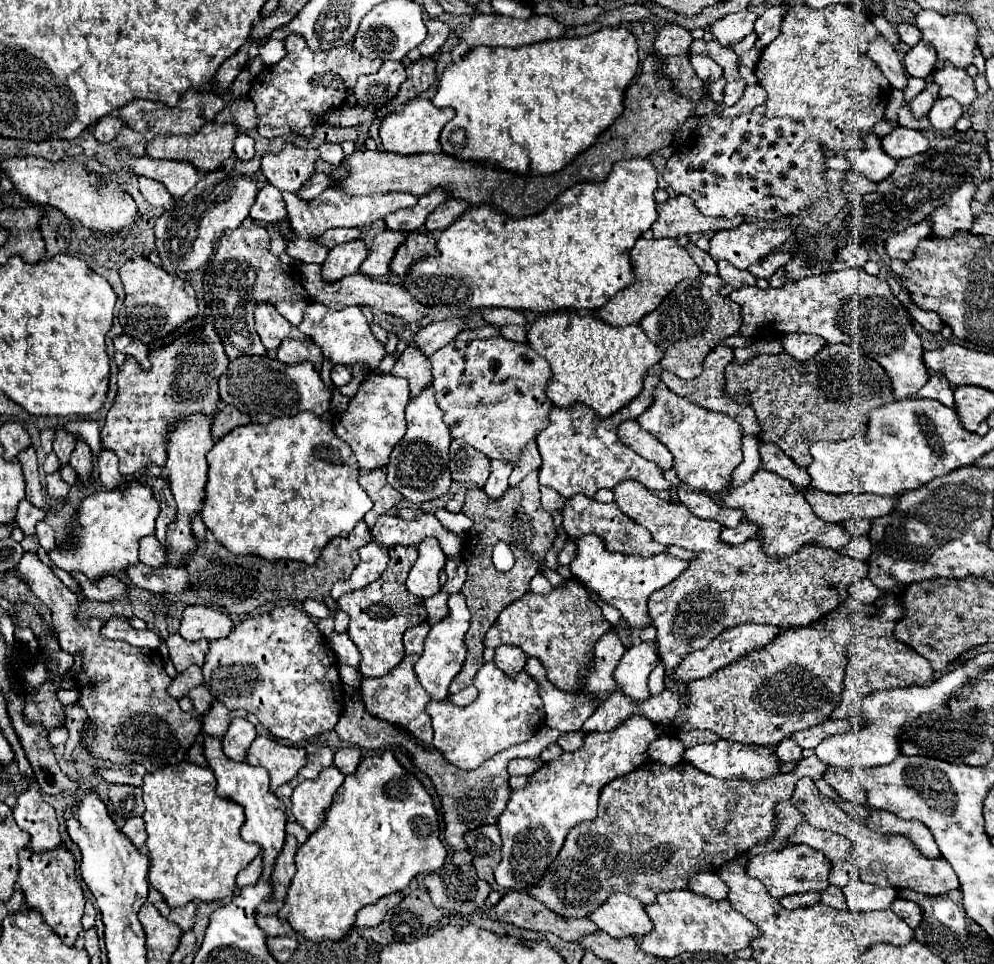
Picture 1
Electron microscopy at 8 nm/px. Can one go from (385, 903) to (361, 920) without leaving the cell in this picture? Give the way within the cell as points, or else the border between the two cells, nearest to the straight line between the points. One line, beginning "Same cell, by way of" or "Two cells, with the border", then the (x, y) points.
Same cell, by way of (373, 915)

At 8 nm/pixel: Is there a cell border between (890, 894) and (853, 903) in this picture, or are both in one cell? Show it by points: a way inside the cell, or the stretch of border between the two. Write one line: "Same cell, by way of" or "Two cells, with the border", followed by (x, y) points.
Same cell, by way of (871, 902)

